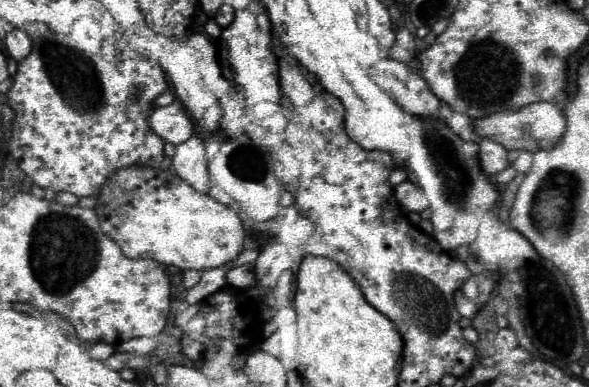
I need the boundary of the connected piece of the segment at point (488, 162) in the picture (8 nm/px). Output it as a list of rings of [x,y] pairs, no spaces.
[[[484,138],[478,146],[478,160],[480,160],[480,166],[482,170],[488,174],[488,176],[494,176],[498,174],[500,170],[508,168],[508,152],[504,146],[496,144],[494,140],[488,140]]]

